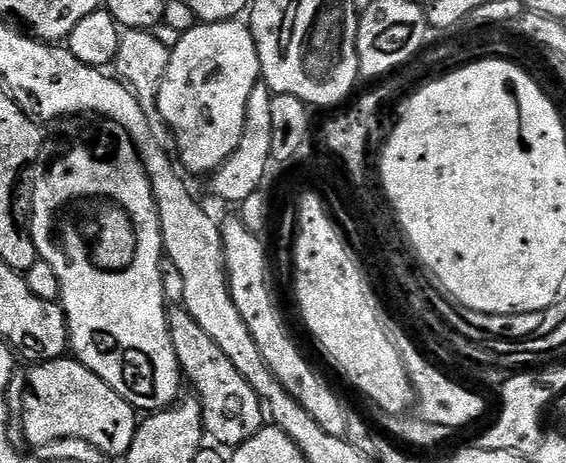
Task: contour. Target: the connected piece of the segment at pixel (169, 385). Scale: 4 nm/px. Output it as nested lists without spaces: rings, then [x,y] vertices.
[[[69,119],[58,141],[46,140],[43,156],[32,166],[33,218],[27,232],[33,238],[40,260],[51,263],[59,279],[59,304],[69,324],[69,348],[103,383],[107,383],[138,411],[165,410],[182,396],[183,374],[169,334],[169,314],[161,277],[163,246],[161,224],[153,202],[153,192],[143,172],[132,141],[121,139],[106,157],[93,157],[89,145],[108,137],[121,137],[123,131],[104,119]]]

